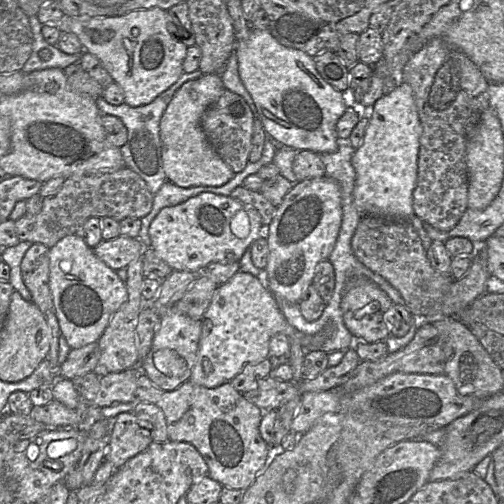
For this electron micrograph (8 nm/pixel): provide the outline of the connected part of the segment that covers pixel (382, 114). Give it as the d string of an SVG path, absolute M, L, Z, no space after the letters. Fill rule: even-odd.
M400 83L374 103L363 142L352 156L356 173L353 200L361 215L397 221L407 221L414 215L413 191L417 183L421 133L413 91L407 83Z

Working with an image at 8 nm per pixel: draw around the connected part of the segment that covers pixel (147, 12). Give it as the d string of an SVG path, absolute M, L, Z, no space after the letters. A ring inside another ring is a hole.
M153 7L135 10L121 16L110 17L66 17L59 25L60 31L67 30L77 36L83 50L96 56L103 67L117 83L124 95L124 103L131 107L146 105L155 100L161 93L170 88L184 73L182 63L187 46L181 43L176 35L168 30L172 18L167 10Z

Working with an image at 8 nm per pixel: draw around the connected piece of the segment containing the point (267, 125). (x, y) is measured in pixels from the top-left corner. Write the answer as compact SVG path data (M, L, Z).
M250 29L250 33L246 39L240 41L236 40L234 50L237 56L238 72L240 79L253 99L253 102L256 107L256 118L258 118L262 122L263 127L266 133L268 134L269 138L271 138L279 146L289 147L295 149L296 151L311 150L313 152L316 152L317 154L322 154L322 153L333 153L338 150L339 145L338 145L336 124L339 118L347 110L347 106L344 102L342 92L336 90L333 86L331 86L321 77L321 75L316 69L314 60L311 56L309 56L307 53L301 50L289 48L282 45L272 36L269 29L268 30Z

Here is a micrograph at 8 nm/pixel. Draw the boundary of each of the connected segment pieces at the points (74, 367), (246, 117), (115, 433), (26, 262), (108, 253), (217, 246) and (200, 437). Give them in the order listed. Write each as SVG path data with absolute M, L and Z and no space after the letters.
M97 342L78 349L71 349L67 359L58 367L60 378L72 380L94 371L100 359L100 348Z
M226 89L202 115L201 126L207 140L234 174L241 172L249 162L254 118L244 98Z
M120 413L114 419L106 420L110 420L110 439L104 460L110 462L115 469L122 467L130 458L144 451L153 441L150 431L141 427L141 423L145 420L141 420L133 413Z
M33 243L21 261L21 275L35 303L45 315L53 311L53 299L49 286L49 248Z
M118 236L111 240L102 240L95 248L94 254L111 269L117 271L127 268L143 251L144 246L137 238Z
M204 192L181 204L160 210L149 227L150 248L173 271L189 271L199 275L210 263L239 262L251 244L262 237L265 231L266 227L262 224L261 216L254 207L230 196Z
M140 371L136 399L153 403L163 411L168 439L193 445L208 465L207 475L223 487L246 490L272 457L272 448L259 432L264 411L248 401L231 383L206 388L187 381L173 391L164 391Z

